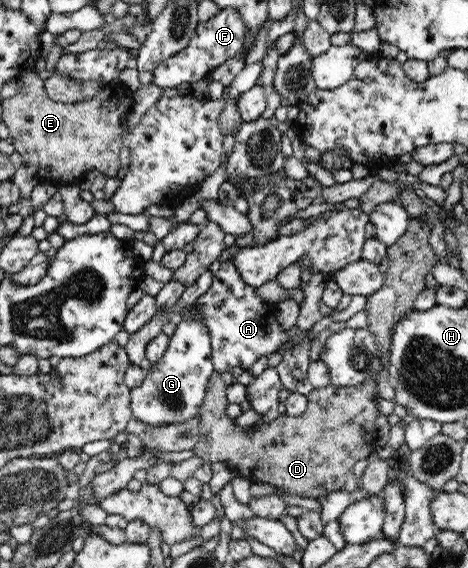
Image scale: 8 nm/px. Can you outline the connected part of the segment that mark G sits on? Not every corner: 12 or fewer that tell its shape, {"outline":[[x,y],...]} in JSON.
{"outline":[[200,309],[177,319],[163,357],[130,390],[151,426],[198,415],[215,370]]}

